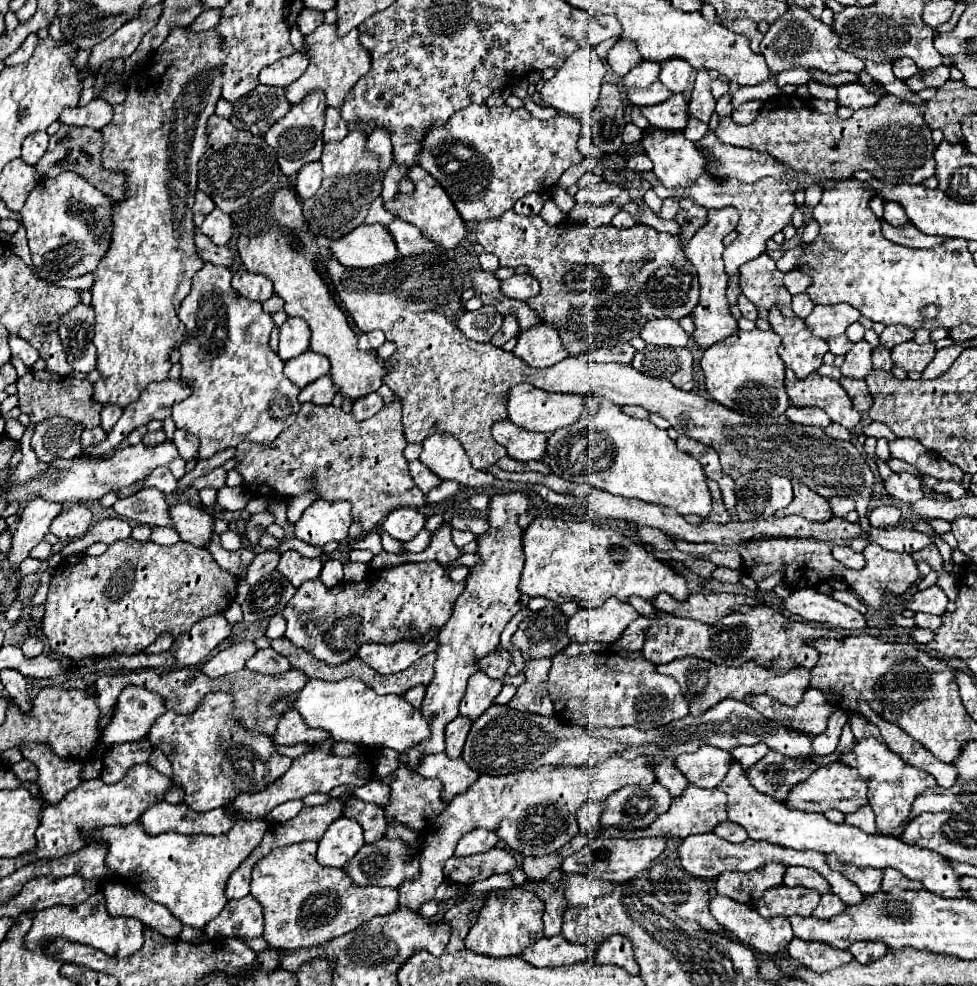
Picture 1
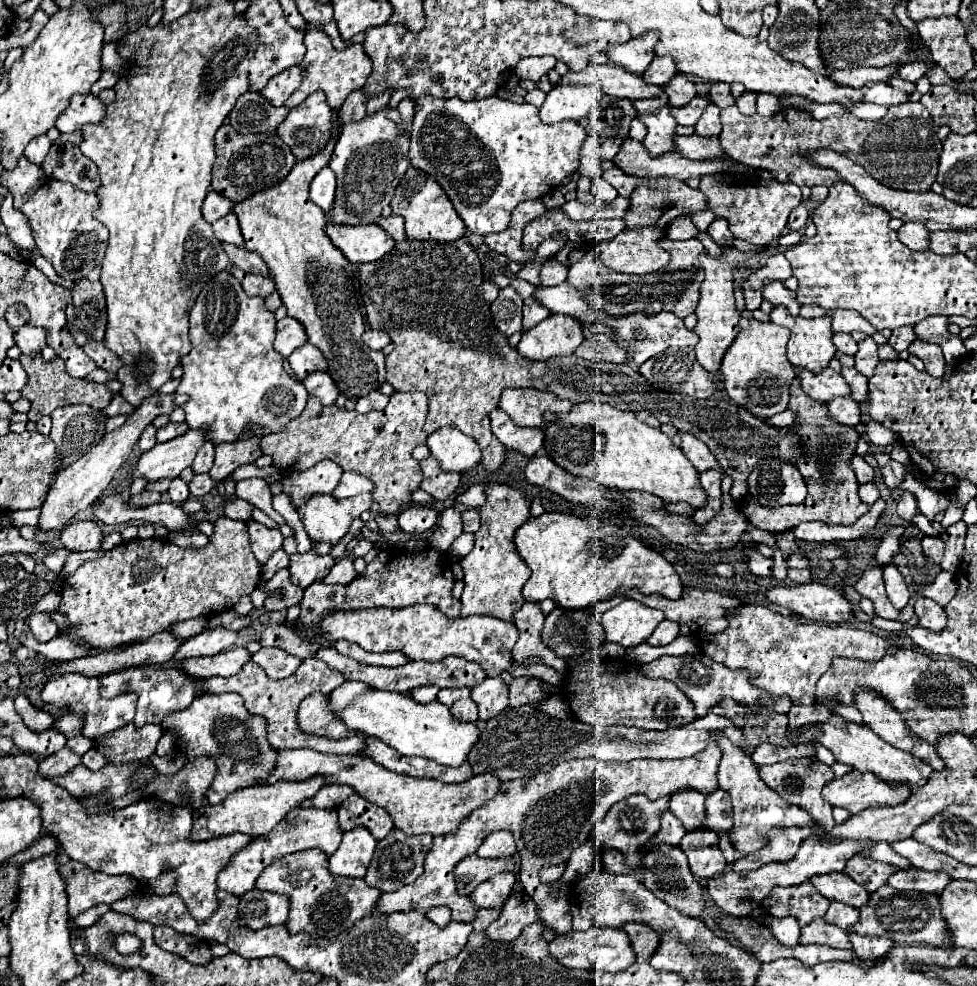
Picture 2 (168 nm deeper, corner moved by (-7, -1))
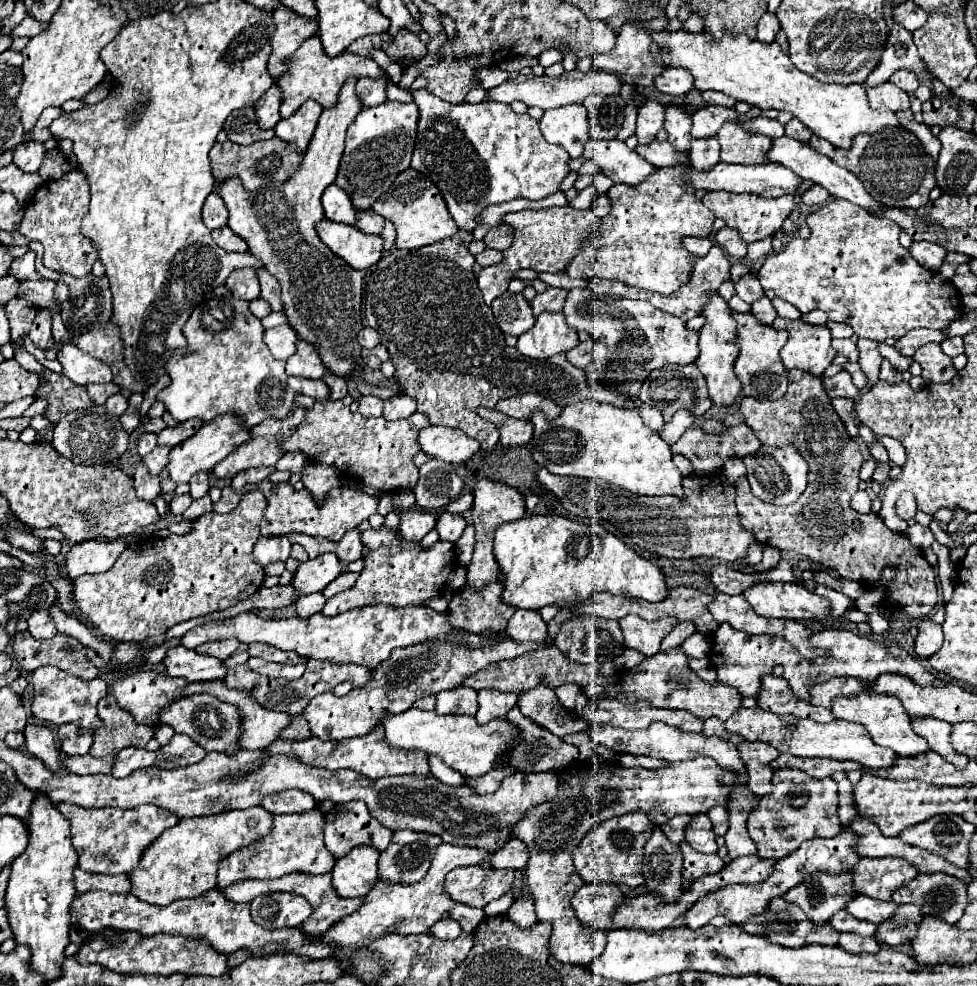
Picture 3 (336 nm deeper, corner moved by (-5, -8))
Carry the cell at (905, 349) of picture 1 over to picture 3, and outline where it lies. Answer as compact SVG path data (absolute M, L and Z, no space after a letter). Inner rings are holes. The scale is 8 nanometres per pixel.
M939 344L921 346L921 350L915 352L913 360L921 364L921 376L925 382L949 382L957 374L953 360L947 354L943 354Z

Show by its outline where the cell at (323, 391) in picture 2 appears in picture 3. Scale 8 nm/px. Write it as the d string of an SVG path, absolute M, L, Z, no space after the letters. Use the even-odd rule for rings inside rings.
M289 378L289 386L305 396L311 396L317 402L327 402L329 400L329 388L323 380L307 380L307 378Z

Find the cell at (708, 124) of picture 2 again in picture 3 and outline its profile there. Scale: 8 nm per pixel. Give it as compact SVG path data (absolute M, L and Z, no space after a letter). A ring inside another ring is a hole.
M717 136L711 138L691 138L691 164L695 168L711 168L715 166L715 162L719 162L719 142Z

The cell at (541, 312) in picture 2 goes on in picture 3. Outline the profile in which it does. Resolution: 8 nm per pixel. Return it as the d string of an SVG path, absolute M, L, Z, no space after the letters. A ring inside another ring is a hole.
M549 286L543 294L537 294L533 298L533 302L531 302L533 316L537 318L541 312L561 312L563 302L565 302L565 296L567 296L567 290Z

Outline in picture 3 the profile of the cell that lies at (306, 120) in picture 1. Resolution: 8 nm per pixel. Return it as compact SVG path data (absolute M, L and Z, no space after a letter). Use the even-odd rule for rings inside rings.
M307 100L291 118L281 120L275 126L275 134L283 142L293 144L299 152L305 152L313 138L313 132L317 128L321 112L323 112L321 104L317 104L315 100Z

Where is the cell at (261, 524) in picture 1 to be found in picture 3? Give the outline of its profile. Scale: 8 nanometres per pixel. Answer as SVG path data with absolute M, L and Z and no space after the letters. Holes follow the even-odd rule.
M309 464L301 472L301 482L305 490L309 490L309 494L315 498L315 502L323 502L331 488L339 488L343 484L339 472L333 466L319 466L319 464Z

